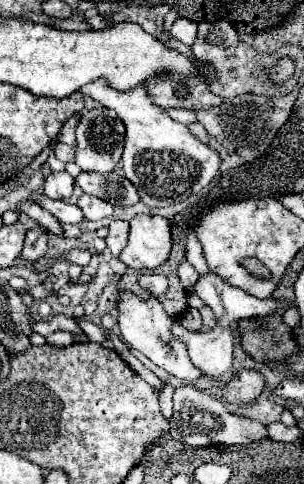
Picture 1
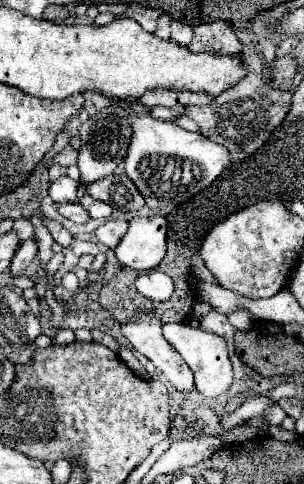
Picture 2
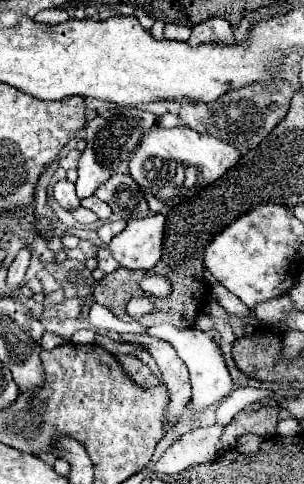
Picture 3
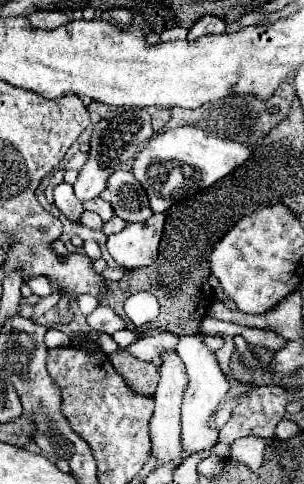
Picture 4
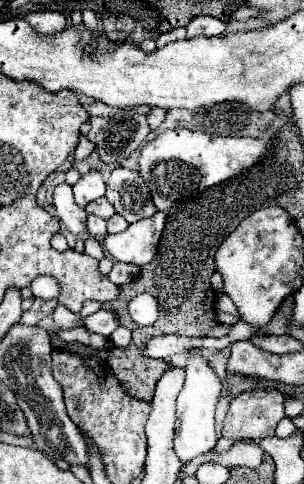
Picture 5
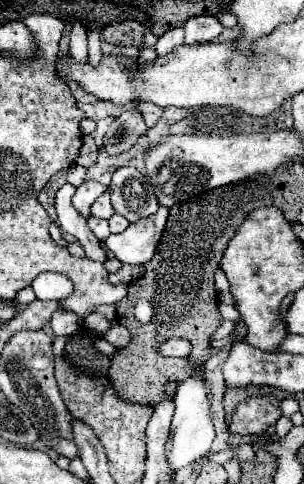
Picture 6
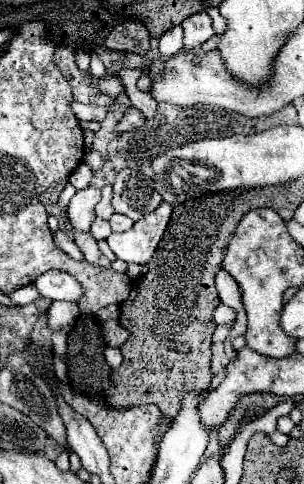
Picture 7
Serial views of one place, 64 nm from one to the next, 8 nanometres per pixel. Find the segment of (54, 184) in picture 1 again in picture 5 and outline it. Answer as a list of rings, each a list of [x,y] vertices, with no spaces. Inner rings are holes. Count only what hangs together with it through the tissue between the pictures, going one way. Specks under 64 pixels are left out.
[[[64,182],[54,188],[54,208],[64,228],[68,228],[72,234],[86,232],[86,212],[74,202],[70,184]]]

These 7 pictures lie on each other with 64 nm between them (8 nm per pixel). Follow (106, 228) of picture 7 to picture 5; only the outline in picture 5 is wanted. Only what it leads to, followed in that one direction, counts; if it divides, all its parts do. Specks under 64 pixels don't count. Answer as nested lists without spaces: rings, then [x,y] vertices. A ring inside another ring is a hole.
[[[90,214],[88,220],[86,220],[86,226],[88,226],[88,232],[92,236],[106,236],[106,222],[102,218]]]

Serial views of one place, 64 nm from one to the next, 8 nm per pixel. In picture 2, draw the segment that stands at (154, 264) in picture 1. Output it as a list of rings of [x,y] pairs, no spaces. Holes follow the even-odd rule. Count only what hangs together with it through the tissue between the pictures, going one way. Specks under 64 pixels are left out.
[[[164,216],[132,218],[124,240],[116,248],[120,264],[132,270],[152,270],[166,256],[166,232]]]

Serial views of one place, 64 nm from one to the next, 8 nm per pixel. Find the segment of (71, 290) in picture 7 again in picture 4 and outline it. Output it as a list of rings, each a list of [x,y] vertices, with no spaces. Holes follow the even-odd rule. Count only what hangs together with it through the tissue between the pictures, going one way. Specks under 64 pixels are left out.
[[[34,276],[34,278],[30,278],[30,280],[28,280],[28,286],[30,286],[32,294],[36,294],[36,296],[40,296],[40,298],[50,294],[50,282],[48,282],[48,278],[44,278],[44,276]]]

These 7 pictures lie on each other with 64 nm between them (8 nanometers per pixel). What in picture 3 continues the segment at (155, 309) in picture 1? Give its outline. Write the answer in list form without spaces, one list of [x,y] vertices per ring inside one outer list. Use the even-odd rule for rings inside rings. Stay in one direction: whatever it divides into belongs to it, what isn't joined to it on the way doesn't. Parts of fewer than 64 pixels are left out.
[[[142,332],[142,334],[128,334],[128,342],[140,344],[154,358],[154,362],[158,364],[158,368],[162,372],[162,378],[164,378],[162,382],[170,394],[170,404],[168,404],[166,422],[164,422],[164,430],[168,432],[178,422],[184,406],[188,404],[188,400],[192,396],[188,368],[178,358],[176,350],[160,338],[154,338],[154,336]]]

